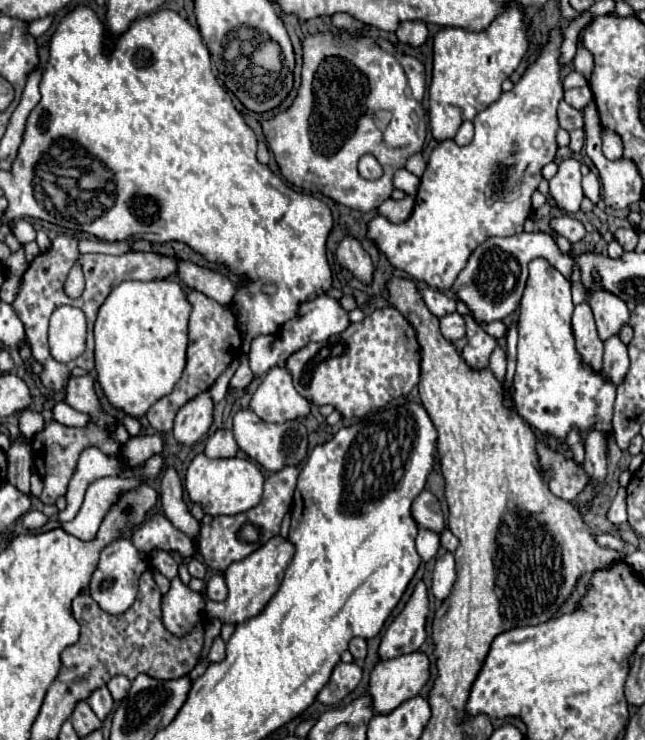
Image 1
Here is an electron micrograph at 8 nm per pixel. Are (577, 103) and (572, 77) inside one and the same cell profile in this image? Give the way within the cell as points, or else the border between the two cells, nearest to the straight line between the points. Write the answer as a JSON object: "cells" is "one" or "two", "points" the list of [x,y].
{"cells":"two","points":[[565,91],[567,91],[568,89],[575,89],[576,87],[583,87],[584,85],[589,84]]}

